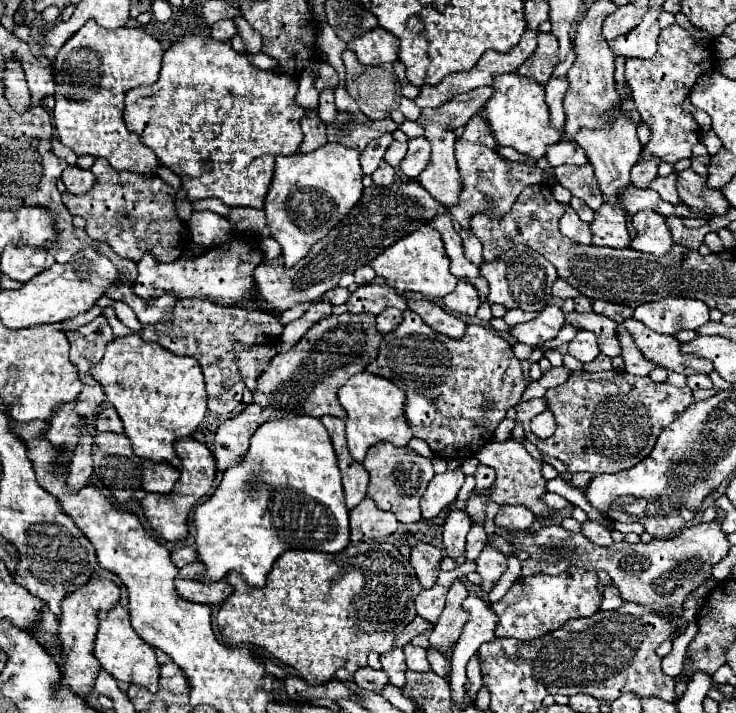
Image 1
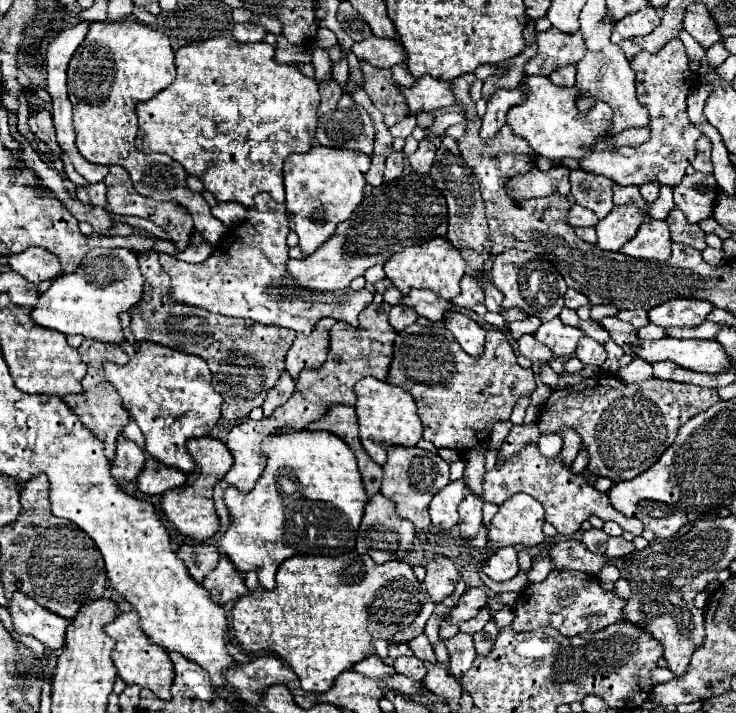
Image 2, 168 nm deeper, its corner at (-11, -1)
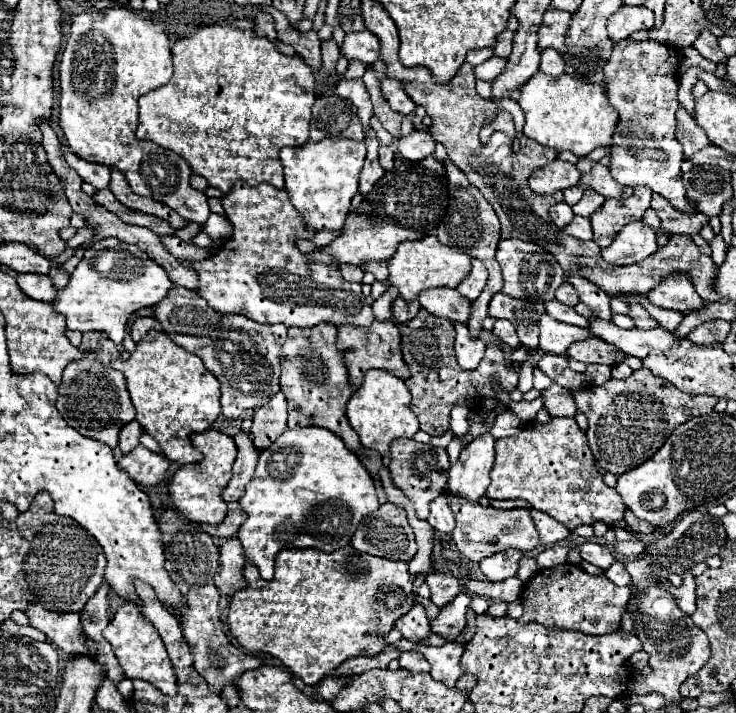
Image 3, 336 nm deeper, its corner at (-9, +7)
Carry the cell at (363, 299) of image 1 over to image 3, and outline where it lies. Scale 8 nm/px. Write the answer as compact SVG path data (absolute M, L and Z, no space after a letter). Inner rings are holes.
M430 288L424 290L418 296L422 308L430 310L434 316L448 318L448 320L458 320L458 322L468 322L470 318L470 302L460 296L452 288Z

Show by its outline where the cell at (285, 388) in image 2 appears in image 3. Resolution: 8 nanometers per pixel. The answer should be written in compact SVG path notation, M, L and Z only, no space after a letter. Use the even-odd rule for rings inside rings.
M282 392L274 394L272 400L258 408L254 412L254 424L252 424L252 436L254 436L254 446L264 450L268 448L288 426L286 426L286 396Z

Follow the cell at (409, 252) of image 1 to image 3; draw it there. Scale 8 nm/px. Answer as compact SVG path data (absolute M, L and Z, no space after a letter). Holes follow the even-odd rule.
M426 236L422 240L406 240L388 260L388 270L390 270L388 282L400 290L400 296L404 300L414 300L426 288L438 288L438 286L456 288L466 276L466 272L470 272L470 262L472 258L468 254L442 244L436 236Z

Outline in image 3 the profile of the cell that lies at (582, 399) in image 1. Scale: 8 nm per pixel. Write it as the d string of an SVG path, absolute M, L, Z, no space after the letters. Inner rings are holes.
M644 366L624 380L610 378L602 386L576 390L572 396L578 410L588 418L586 438L596 466L616 476L650 460L662 448L674 428L694 416L710 412L718 402L718 396L712 394L692 396L674 384L650 374Z

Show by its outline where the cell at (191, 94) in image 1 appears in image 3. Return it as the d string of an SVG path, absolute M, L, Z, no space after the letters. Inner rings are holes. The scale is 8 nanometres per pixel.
M250 20L238 24L202 26L192 36L180 38L172 46L174 76L168 84L148 92L138 100L140 122L138 140L150 140L162 148L180 154L190 168L204 176L210 186L228 194L236 182L258 186L268 182L284 188L280 150L284 146L302 146L308 142L312 104L316 100L314 74L302 56L284 56L266 38L252 32Z

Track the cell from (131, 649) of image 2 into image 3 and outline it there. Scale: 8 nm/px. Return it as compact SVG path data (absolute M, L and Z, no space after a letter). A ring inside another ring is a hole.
M128 602L128 604L120 606L102 634L112 644L112 650L128 678L146 680L146 682L154 684L166 696L176 694L176 676L172 670L172 662L166 654L166 648L160 640L160 634L156 632L156 628L150 622L144 620L144 616L136 604Z

